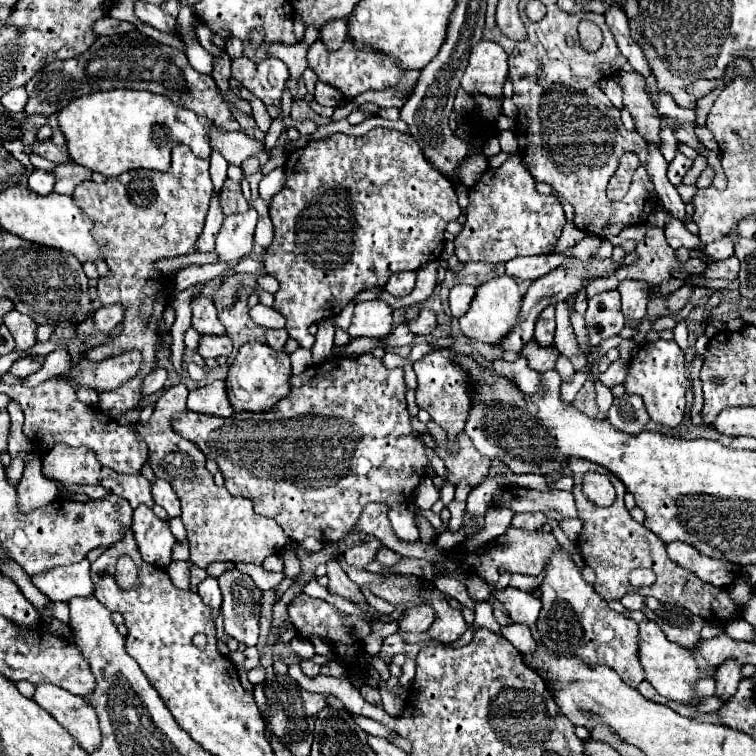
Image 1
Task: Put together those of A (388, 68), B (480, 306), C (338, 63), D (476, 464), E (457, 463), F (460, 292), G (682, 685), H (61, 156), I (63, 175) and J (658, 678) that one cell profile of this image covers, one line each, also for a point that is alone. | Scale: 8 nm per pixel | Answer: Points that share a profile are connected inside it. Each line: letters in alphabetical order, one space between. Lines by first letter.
A C
B
D E
F
G J
H
I

